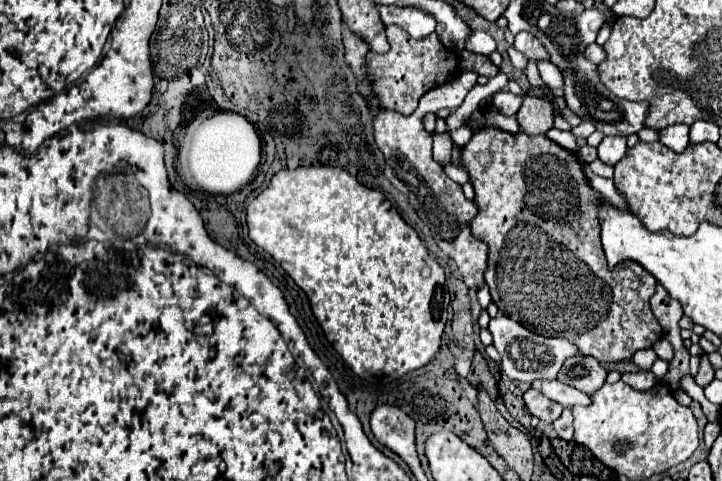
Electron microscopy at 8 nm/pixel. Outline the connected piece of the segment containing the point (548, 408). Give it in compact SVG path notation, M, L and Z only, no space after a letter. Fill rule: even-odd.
M528 389L528 391L524 393L524 403L526 403L528 411L530 411L534 417L538 417L538 419L542 419L542 421L546 421L546 423L552 423L552 421L558 419L560 413L562 413L562 407L558 407L558 403L546 399L546 397L544 397L540 391L536 391L536 389Z

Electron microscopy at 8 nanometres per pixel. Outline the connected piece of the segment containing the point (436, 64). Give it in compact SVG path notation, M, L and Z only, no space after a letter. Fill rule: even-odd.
M388 25L386 37L390 43L390 51L386 55L370 53L364 61L370 89L374 91L374 97L384 109L394 109L402 115L410 115L414 113L414 109L418 107L418 99L426 91L443 85L458 73L458 53L444 47L436 35L416 41L398 25Z

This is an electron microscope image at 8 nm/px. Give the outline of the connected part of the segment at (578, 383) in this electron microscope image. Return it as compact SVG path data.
M578 353L564 361L564 365L558 373L558 379L584 393L594 393L598 387L604 385L606 371L594 357Z

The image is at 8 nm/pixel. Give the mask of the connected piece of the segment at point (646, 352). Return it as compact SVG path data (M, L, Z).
M638 349L632 357L632 361L642 369L642 371L648 371L652 367L652 363L658 359L658 355L654 353L654 349Z

